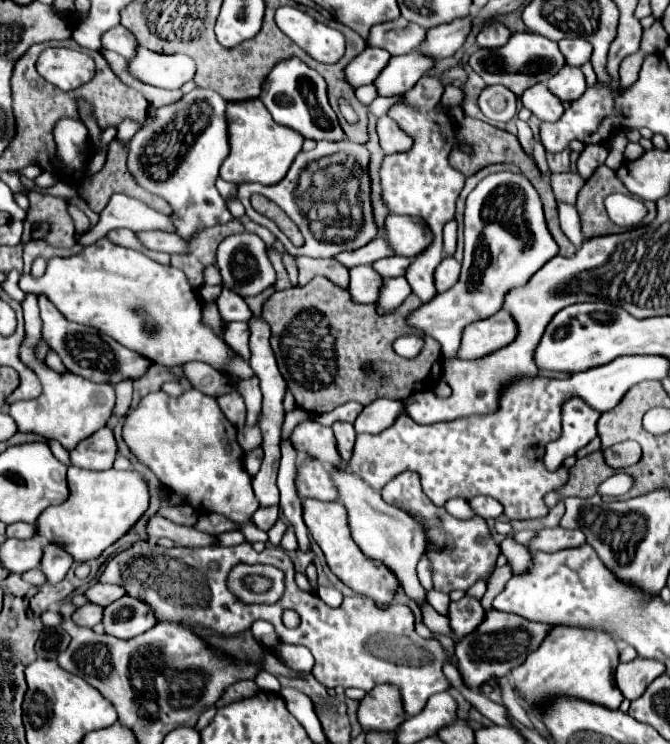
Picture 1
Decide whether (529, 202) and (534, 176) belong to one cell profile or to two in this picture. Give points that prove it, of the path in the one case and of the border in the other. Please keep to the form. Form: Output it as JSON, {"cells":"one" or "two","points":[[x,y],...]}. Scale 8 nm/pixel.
{"cells":"two","points":[[517,170],[531,182],[531,185],[539,193],[547,227],[559,246],[559,254]]}

